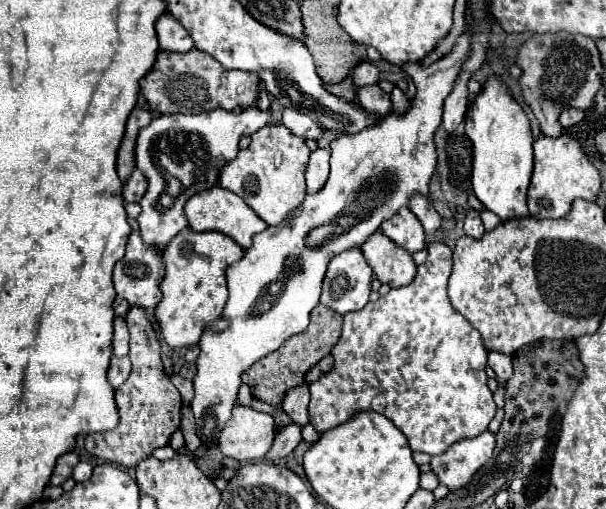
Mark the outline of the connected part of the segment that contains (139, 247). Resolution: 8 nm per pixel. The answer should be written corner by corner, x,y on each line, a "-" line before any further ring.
133,230
127,242
127,252
125,256
115,264
113,270
113,284
117,290
117,296
125,298
129,302
129,306
139,306
147,312
147,316
151,318
157,302
161,300
161,290
159,290
159,282
163,278
163,262
161,262
161,252
157,252
155,248
145,246
145,242
141,240
139,232

